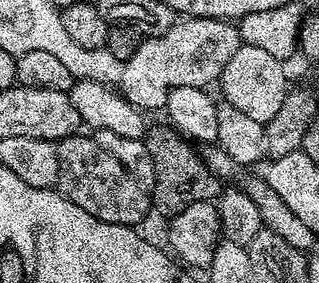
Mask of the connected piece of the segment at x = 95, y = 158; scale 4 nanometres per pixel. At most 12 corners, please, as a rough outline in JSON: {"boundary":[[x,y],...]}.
{"boundary":[[92,135],[56,145],[58,191],[103,222],[139,225],[148,191]]}

